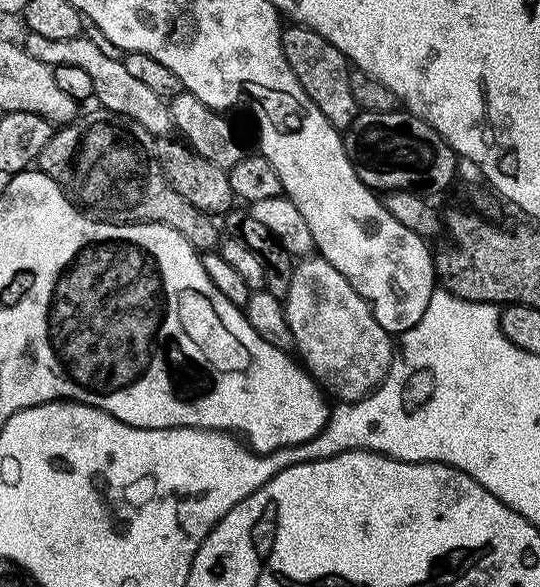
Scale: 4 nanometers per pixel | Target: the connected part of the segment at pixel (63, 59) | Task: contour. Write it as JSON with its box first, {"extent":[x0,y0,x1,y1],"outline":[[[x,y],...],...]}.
{"extent":[23,32,174,138],"outline":[[[29,32],[26,40],[23,40],[23,47],[27,54],[31,54],[31,58],[39,58],[39,62],[48,64],[53,68],[59,66],[83,66],[83,70],[87,70],[87,74],[91,78],[91,86],[93,94],[98,104],[106,112],[114,112],[120,116],[131,118],[131,122],[139,122],[139,126],[143,126],[143,130],[147,130],[155,138],[165,138],[174,131],[173,119],[171,118],[171,110],[169,109],[169,101],[159,98],[159,94],[153,93],[146,84],[142,84],[127,71],[124,62],[119,62],[113,56],[108,56],[99,45],[93,40],[88,40],[88,35],[82,34],[75,38],[66,38],[66,40],[51,42],[51,38],[43,38],[39,34]]]}

